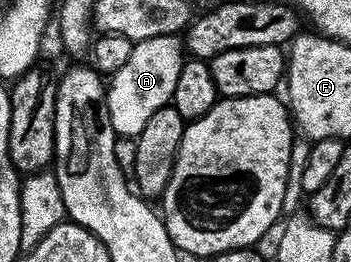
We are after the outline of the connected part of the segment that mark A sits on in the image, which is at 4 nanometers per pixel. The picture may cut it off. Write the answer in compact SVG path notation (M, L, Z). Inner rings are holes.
M161 35L157 39L145 39L132 44L129 59L121 66L121 71L113 74L115 85L111 83L106 86L109 117L112 119L113 131L118 133L119 137L139 137L152 115L161 111L161 107L171 104L173 87L177 87L177 75L181 75L184 60L185 45L178 36Z

